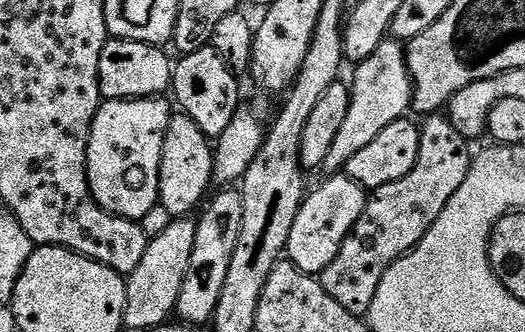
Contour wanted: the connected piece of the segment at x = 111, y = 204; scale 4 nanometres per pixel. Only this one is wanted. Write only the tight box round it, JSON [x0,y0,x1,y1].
[86,96,172,220]

